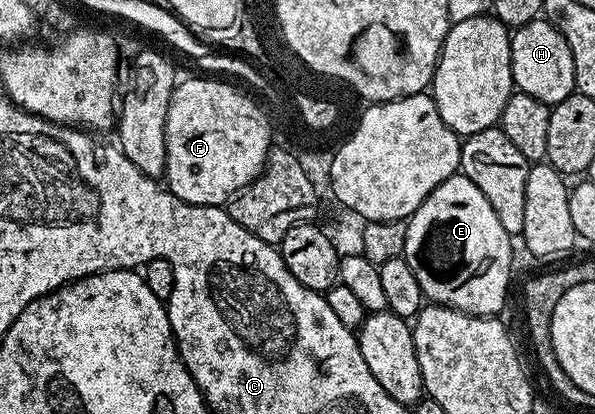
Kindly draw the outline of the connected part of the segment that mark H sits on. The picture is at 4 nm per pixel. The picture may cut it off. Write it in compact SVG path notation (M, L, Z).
M537 17L526 25L515 28L511 37L510 57L515 90L530 93L530 97L538 97L538 101L549 105L566 101L566 97L574 94L574 57L570 53L570 45L566 45L566 37L562 37L554 25L550 25L543 17Z

